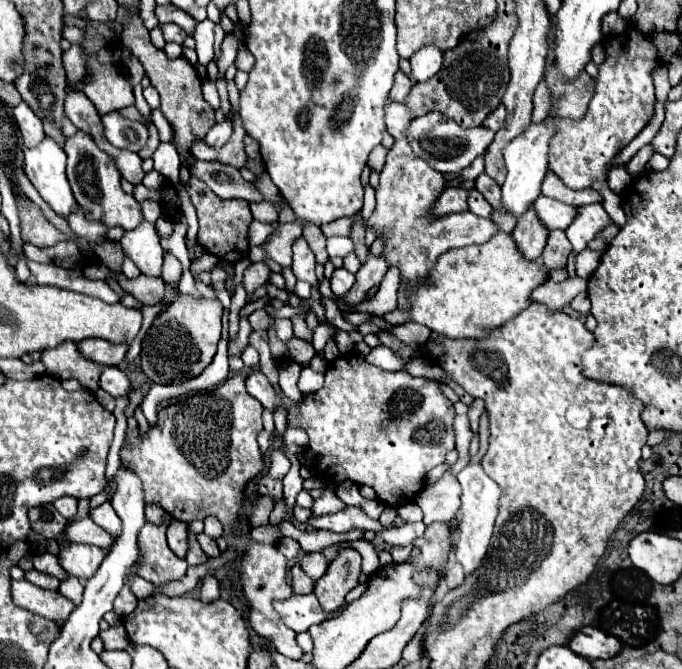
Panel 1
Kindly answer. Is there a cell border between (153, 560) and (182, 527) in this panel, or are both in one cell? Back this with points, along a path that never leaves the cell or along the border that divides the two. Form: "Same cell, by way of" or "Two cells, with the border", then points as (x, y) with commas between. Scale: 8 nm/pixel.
Two cells, with the border (173, 519), (173, 522), (166, 530), (167, 543), (170, 550), (176, 556), (186, 559)

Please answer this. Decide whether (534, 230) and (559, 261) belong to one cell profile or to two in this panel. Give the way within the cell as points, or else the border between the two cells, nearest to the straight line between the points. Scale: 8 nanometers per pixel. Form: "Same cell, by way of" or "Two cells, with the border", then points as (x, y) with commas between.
Two cells, with the border (540, 261), (542, 252), (544, 251), (544, 248), (547, 244), (549, 231)

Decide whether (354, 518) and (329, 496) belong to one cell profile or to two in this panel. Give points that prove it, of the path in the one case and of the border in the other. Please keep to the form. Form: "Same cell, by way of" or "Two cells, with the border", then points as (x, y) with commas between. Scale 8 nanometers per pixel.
Two cells, with the border (312, 514), (315, 514), (316, 516), (333, 514), (345, 510), (347, 506)

